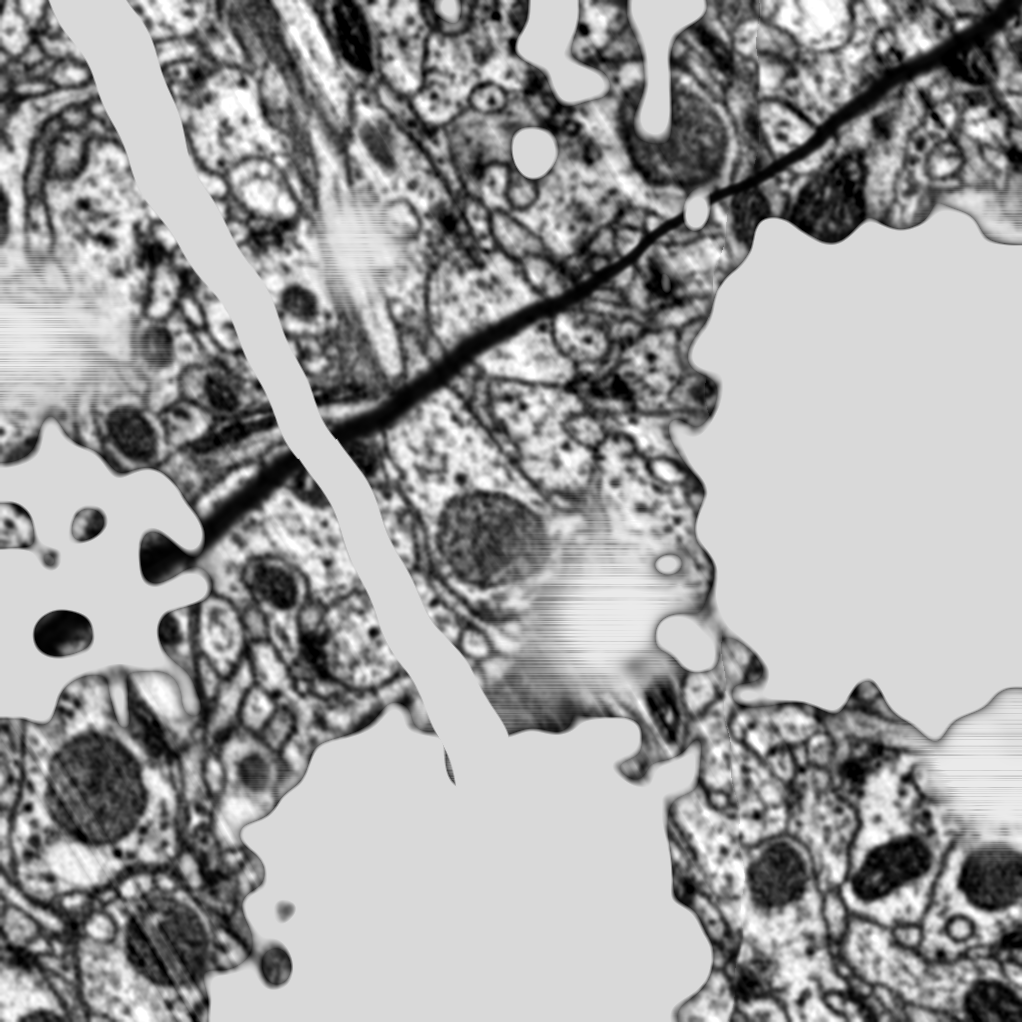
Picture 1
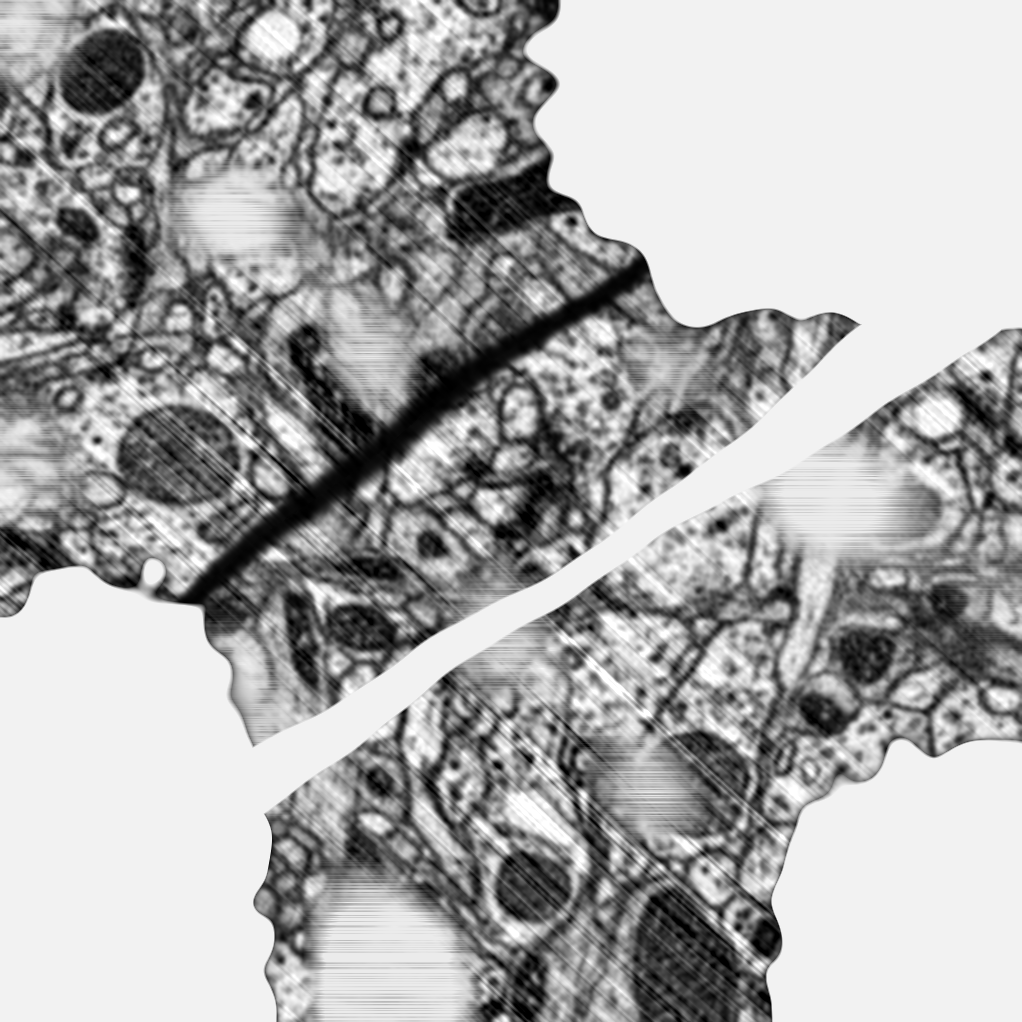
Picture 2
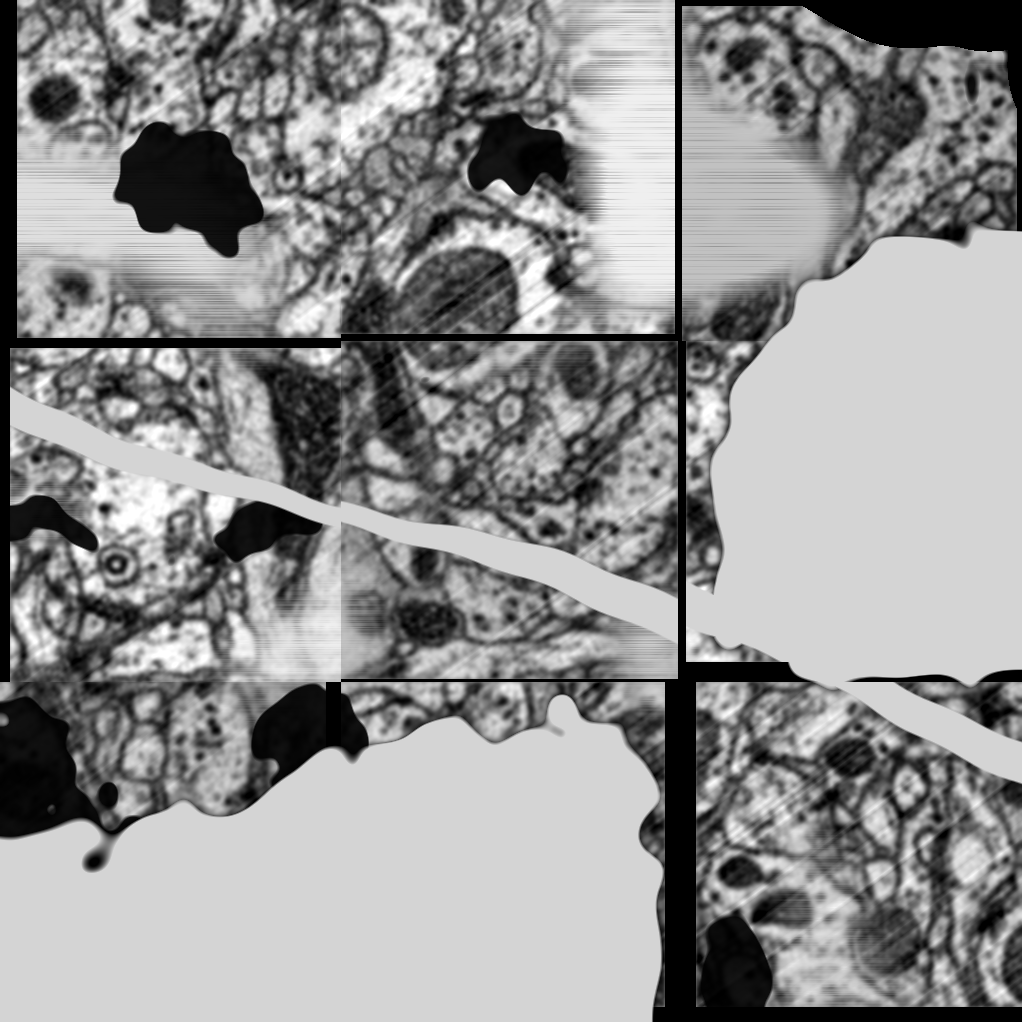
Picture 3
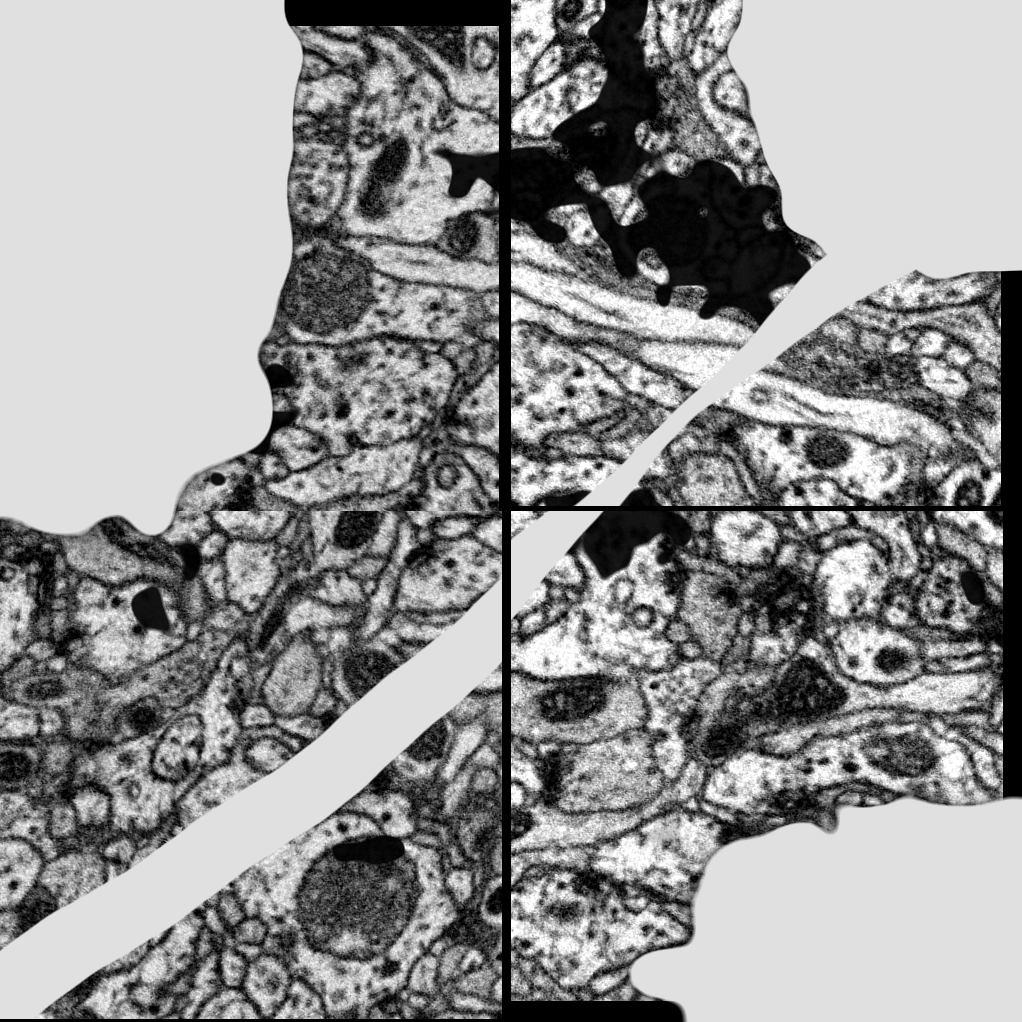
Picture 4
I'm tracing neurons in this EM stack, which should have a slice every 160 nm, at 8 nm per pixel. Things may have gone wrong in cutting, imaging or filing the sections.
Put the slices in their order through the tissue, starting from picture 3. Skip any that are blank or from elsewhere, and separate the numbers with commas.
3, 1, 2, 4

